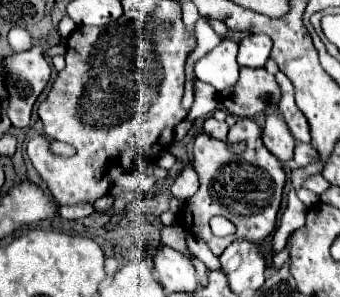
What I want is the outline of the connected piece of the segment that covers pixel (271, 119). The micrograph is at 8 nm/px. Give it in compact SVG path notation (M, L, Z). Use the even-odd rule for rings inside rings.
M276 108L266 116L262 140L264 140L264 146L266 146L282 164L292 162L296 142L294 142L290 130L286 130L286 124L282 122L282 118L280 118L280 114L278 114Z

